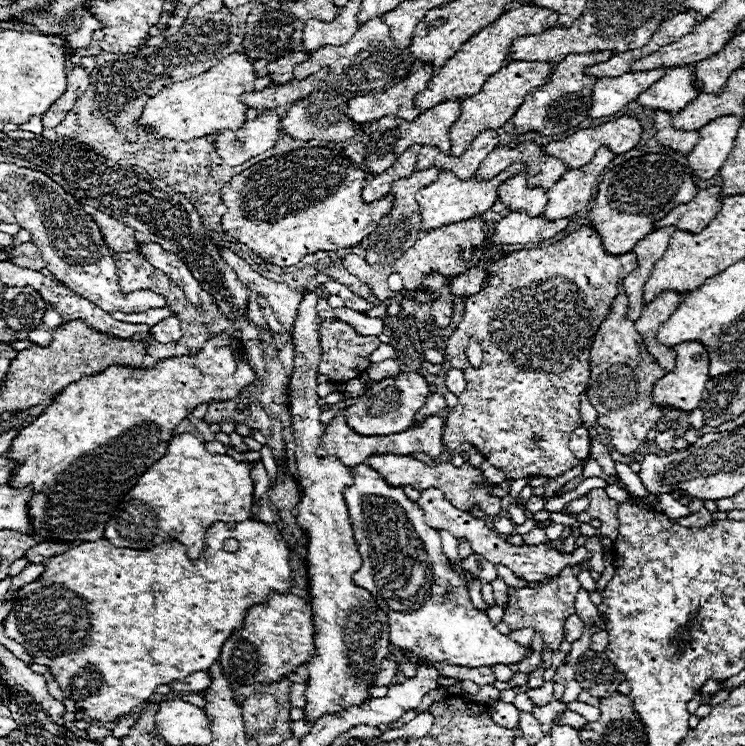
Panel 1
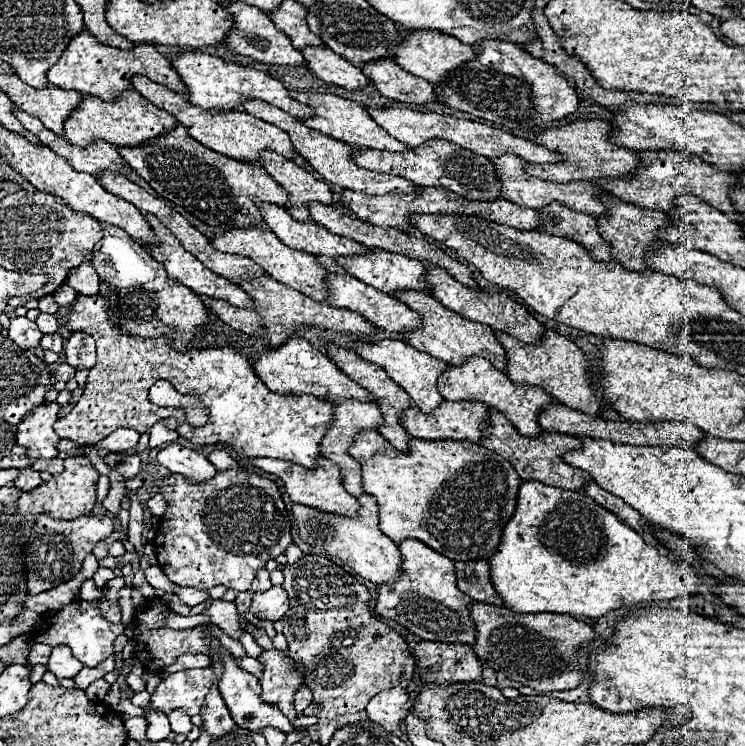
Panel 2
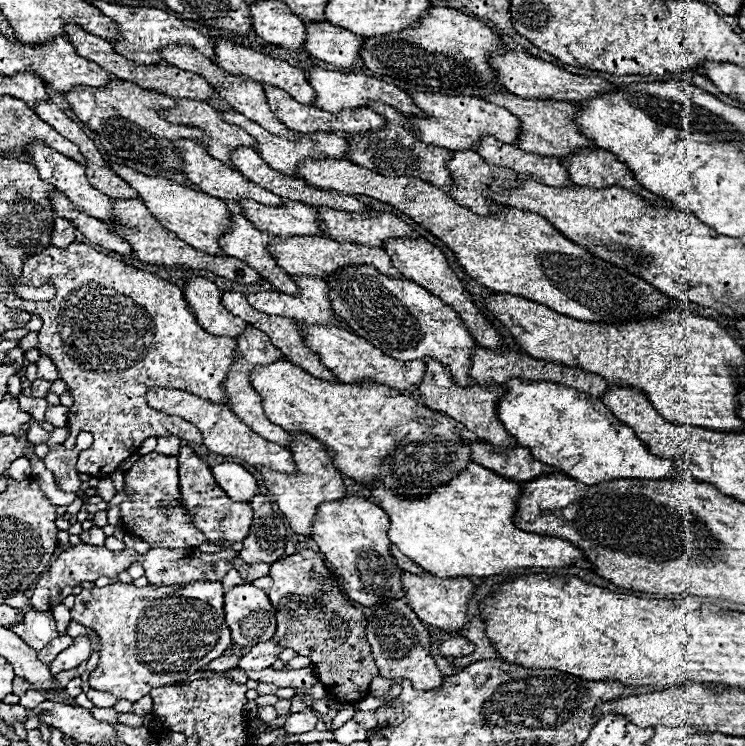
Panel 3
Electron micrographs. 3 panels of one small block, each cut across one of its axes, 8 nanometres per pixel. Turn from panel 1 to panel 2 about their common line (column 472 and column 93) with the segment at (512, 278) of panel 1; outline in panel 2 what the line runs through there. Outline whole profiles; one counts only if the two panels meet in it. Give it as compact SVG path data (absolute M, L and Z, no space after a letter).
M78 294L74 304L64 312L62 324L70 332L90 334L96 340L98 360L88 374L78 404L54 424L60 438L94 446L118 428L132 428L140 434L150 432L164 416L164 410L152 410L148 390L154 382L168 380L180 394L198 396L208 408L208 422L200 428L178 422L180 438L200 446L228 444L234 452L246 456L290 460L308 468L316 466L316 458L320 458L318 444L332 420L332 406L306 394L282 396L270 392L254 374L252 364L234 348L188 348L180 352L170 348L168 338L128 336L110 318L108 298L102 294Z

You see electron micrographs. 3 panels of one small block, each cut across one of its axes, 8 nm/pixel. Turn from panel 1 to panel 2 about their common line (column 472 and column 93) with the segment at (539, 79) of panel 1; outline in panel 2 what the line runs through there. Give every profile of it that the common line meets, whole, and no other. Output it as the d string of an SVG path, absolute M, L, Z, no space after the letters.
M134 90L122 92L114 102L106 102L102 98L84 94L82 102L72 110L72 114L64 122L64 138L76 146L84 146L92 140L106 140L114 146L138 146L148 138L156 138L172 130L172 126L176 126L172 114L164 114L164 110L152 106Z

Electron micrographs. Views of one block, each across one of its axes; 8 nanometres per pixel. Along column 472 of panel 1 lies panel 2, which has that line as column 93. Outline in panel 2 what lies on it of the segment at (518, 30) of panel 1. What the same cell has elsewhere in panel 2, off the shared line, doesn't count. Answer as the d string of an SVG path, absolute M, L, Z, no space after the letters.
M82 30L76 34L58 62L46 72L46 80L50 86L64 88L64 90L76 90L76 92L86 92L104 100L114 100L120 92L130 88L128 78L132 76L146 76L152 82L158 82L178 94L184 94L186 88L180 80L180 76L170 68L168 58L164 58L156 46L152 44L136 44L132 50L116 50L112 46L100 44L96 38L92 38L90 30Z

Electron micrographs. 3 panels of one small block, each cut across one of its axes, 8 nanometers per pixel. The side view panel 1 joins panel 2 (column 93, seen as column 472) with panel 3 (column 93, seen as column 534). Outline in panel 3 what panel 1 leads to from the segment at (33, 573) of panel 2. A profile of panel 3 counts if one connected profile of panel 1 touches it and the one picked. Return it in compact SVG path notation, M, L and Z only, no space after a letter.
M78 544L78 546L70 546L68 550L64 550L48 568L48 572L44 572L38 580L38 584L34 586L32 590L32 596L30 596L30 606L36 608L36 610L50 610L58 604L62 604L62 600L66 596L72 594L72 588L74 586L80 586L82 582L88 582L88 580L96 580L100 576L108 576L108 578L114 578L118 576L120 572L126 572L132 564L136 564L140 554L136 550L122 550L122 552L110 552L106 550L104 546L90 546L90 544Z

